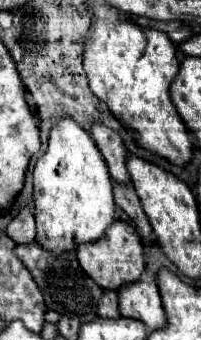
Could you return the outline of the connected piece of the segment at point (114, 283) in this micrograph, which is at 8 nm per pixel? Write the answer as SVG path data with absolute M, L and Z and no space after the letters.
M121 219L113 221L113 225L109 225L109 229L105 229L101 239L97 239L93 243L81 243L77 247L77 259L79 259L79 265L83 267L83 271L89 277L93 277L93 281L97 281L97 285L101 289L113 289L113 291L125 283L137 281L145 269L141 237L133 225L129 225L127 221L121 221Z

